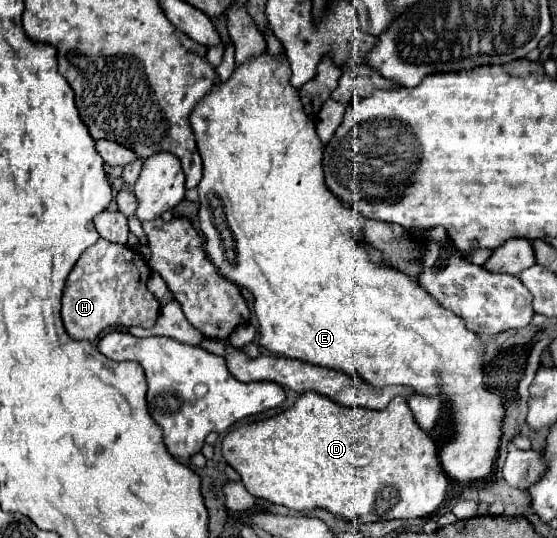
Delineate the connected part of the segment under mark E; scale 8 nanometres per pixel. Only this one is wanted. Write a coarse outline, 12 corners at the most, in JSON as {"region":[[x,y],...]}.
{"region":[[269,54],[191,114],[205,252],[261,346],[449,402],[489,476],[483,344],[375,266]]}

